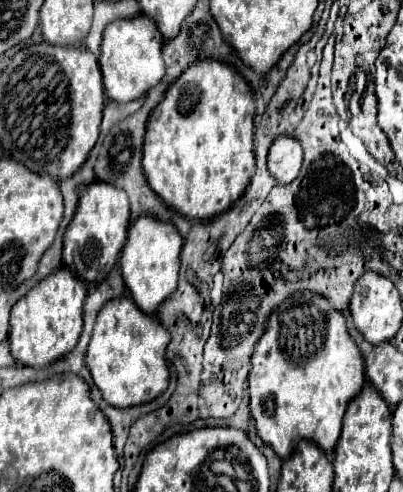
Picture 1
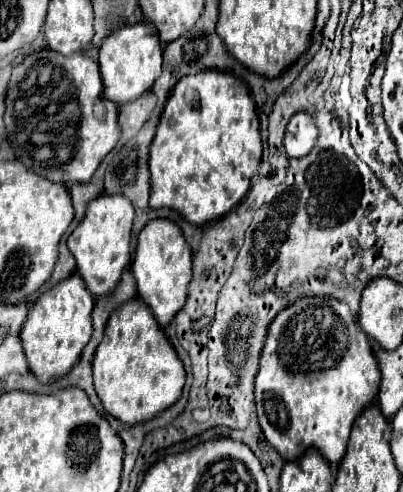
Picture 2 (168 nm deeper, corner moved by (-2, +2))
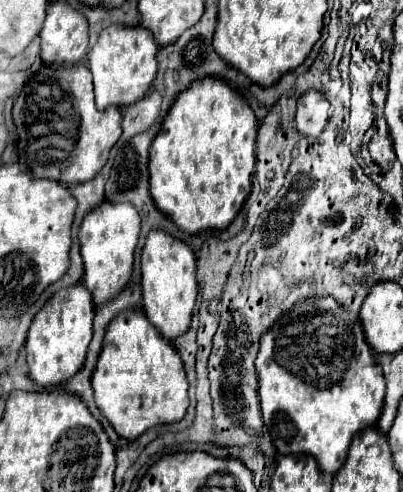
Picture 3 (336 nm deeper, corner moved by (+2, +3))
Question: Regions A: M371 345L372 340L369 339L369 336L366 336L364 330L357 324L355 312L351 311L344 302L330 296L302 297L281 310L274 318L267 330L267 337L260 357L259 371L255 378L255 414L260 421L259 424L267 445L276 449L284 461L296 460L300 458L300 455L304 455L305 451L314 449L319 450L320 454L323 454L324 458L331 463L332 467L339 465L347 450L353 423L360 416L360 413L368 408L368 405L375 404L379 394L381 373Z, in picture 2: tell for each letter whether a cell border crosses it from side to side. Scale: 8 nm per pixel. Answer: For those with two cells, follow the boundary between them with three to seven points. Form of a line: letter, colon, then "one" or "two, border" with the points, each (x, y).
A: one

